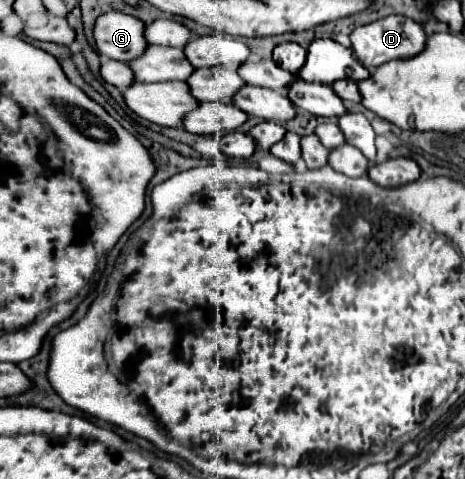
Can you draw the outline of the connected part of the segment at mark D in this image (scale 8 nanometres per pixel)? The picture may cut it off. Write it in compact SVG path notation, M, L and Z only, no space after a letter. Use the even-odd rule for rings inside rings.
M387 16L377 22L359 26L351 32L351 48L355 58L365 68L377 68L389 60L407 60L407 56L417 56L425 48L423 26L405 16Z

